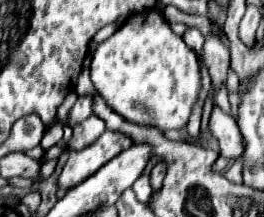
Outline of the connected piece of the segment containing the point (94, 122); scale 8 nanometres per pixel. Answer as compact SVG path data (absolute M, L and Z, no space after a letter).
M91 115L91 117L87 117L87 121L73 127L73 137L67 145L69 145L69 149L75 149L75 151L85 149L87 145L95 143L95 139L99 139L99 135L103 135L103 131L105 131L105 123L97 115Z

